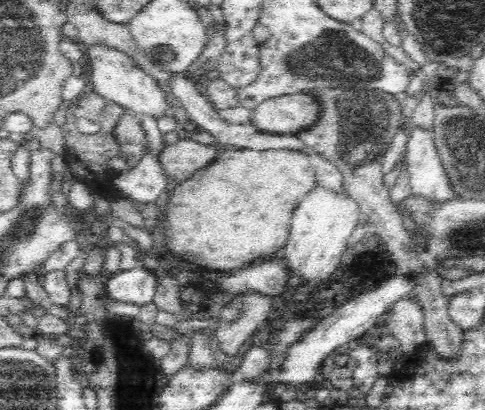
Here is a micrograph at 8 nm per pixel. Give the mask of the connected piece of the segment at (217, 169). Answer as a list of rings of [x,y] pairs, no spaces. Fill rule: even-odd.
[[[221,149],[218,156],[207,167],[196,172],[192,178],[172,184],[170,187],[166,204],[166,219],[170,226],[164,230],[164,234],[170,236],[168,249],[172,250],[176,257],[185,259],[186,262],[198,262],[198,264],[202,264],[206,268],[214,268],[214,270],[236,270],[236,268],[248,267],[256,261],[270,259],[286,246],[288,236],[290,236],[290,220],[292,220],[296,208],[300,206],[301,200],[304,196],[308,196],[308,192],[312,192],[312,188],[316,188],[316,170],[310,164],[308,151],[304,151],[304,149],[264,150],[264,152],[256,152],[252,149]]]

